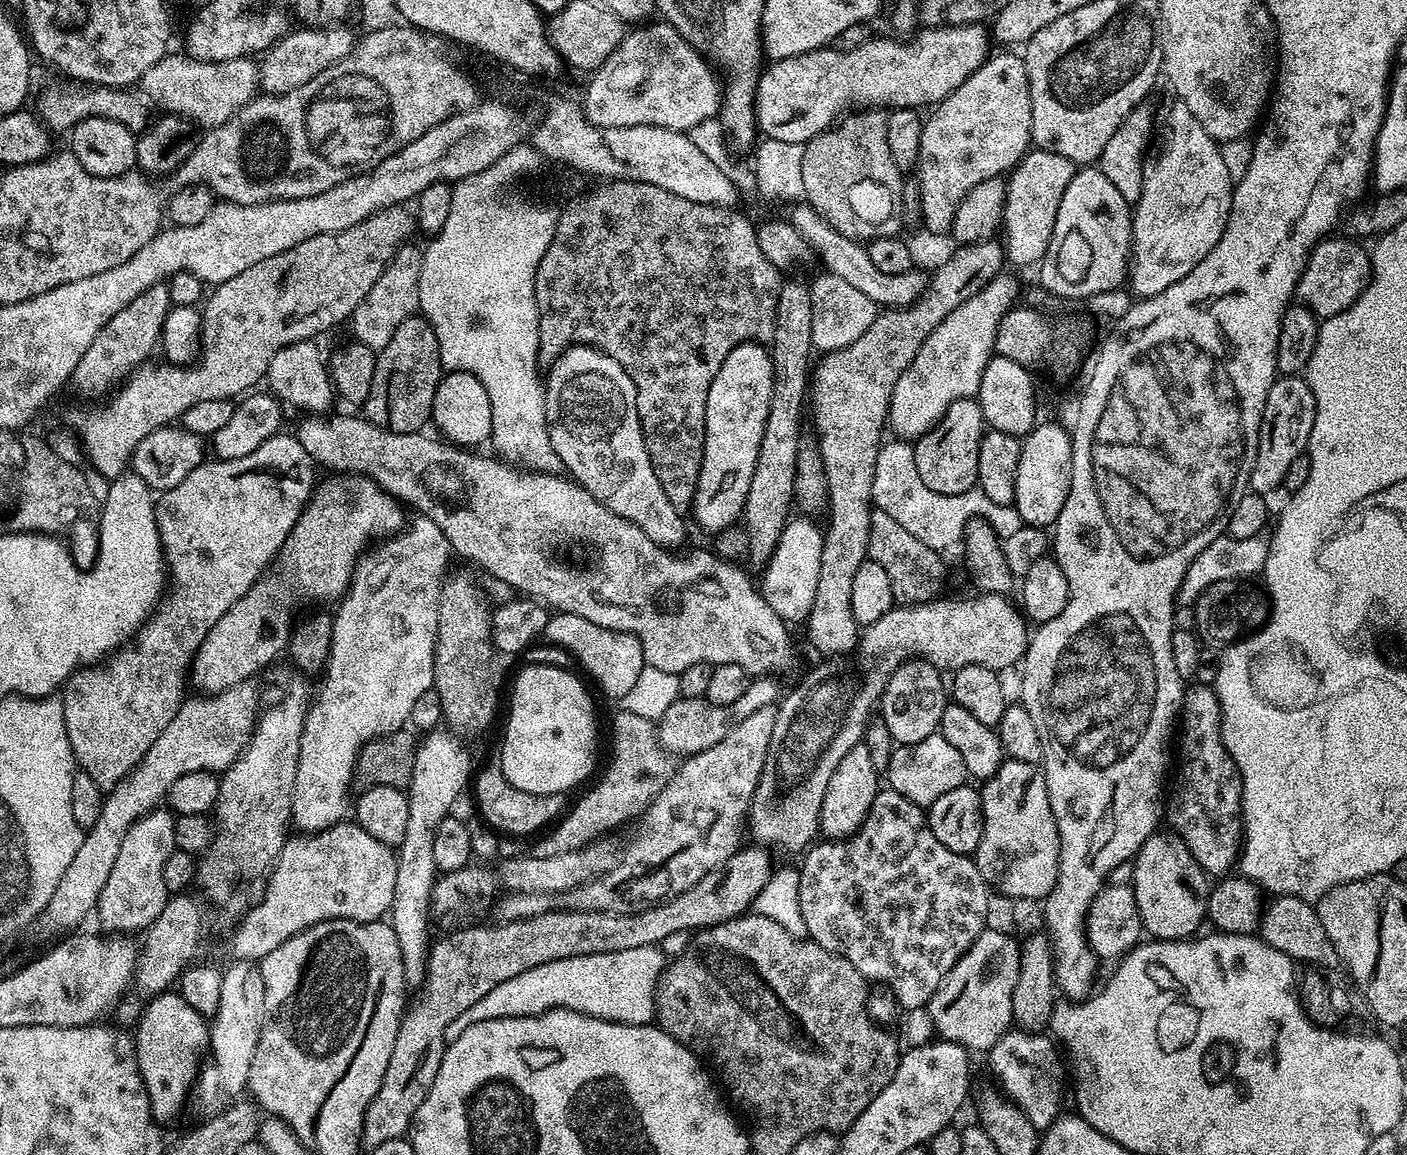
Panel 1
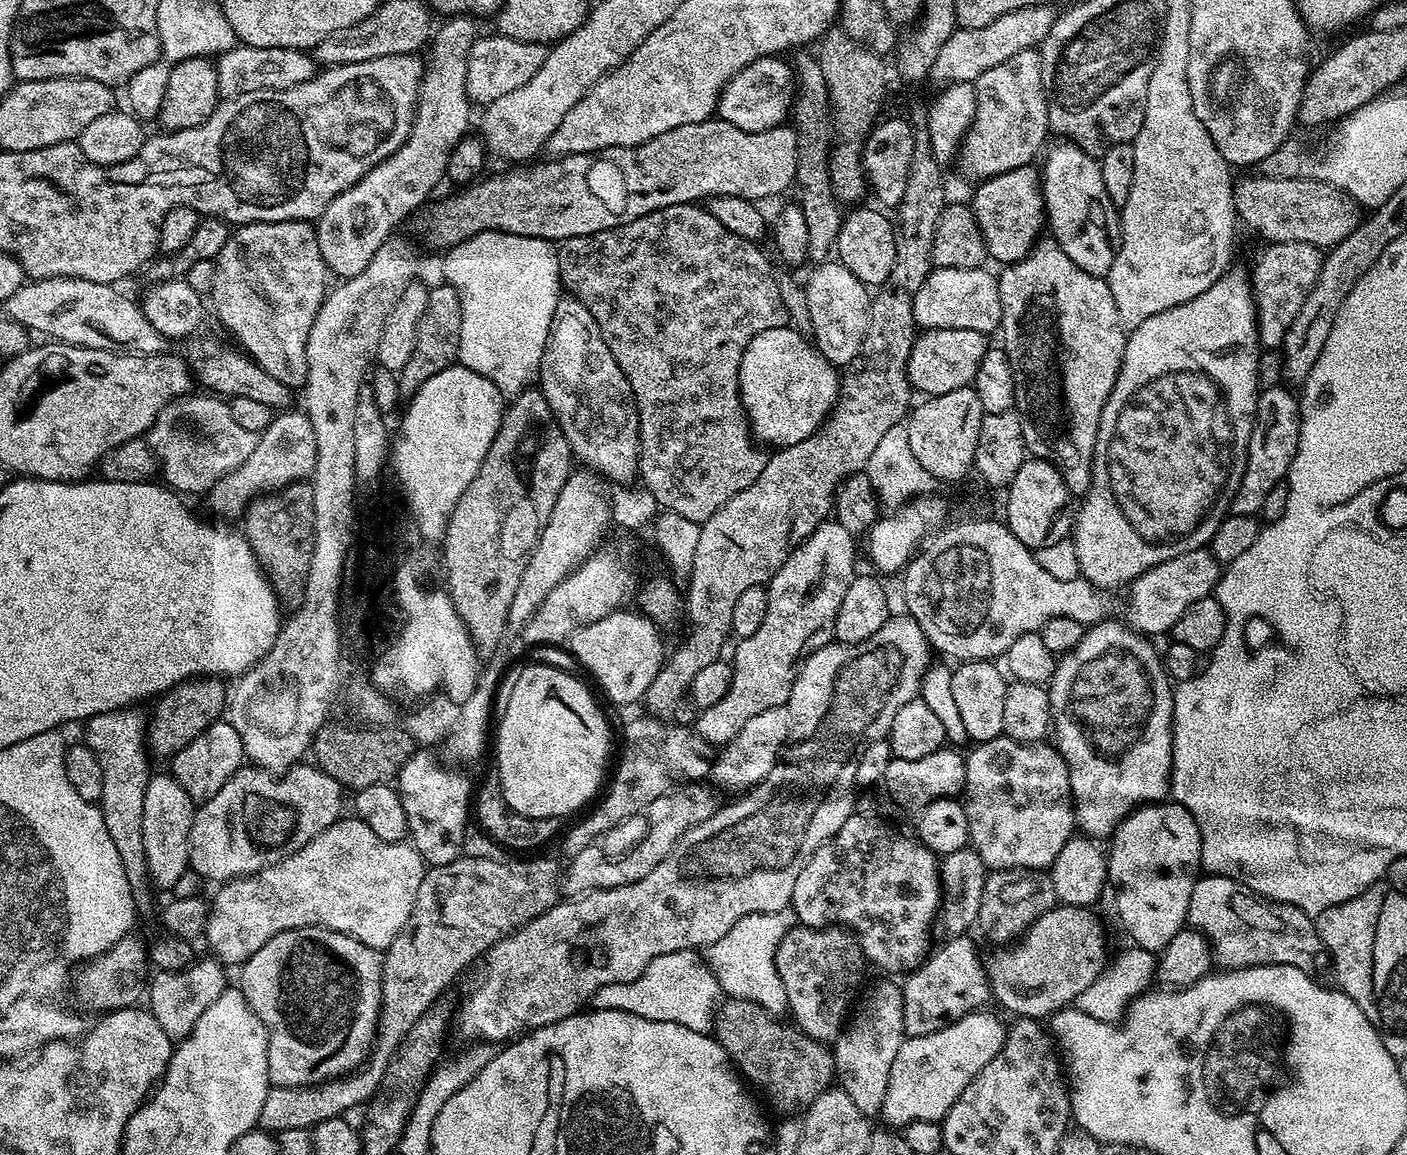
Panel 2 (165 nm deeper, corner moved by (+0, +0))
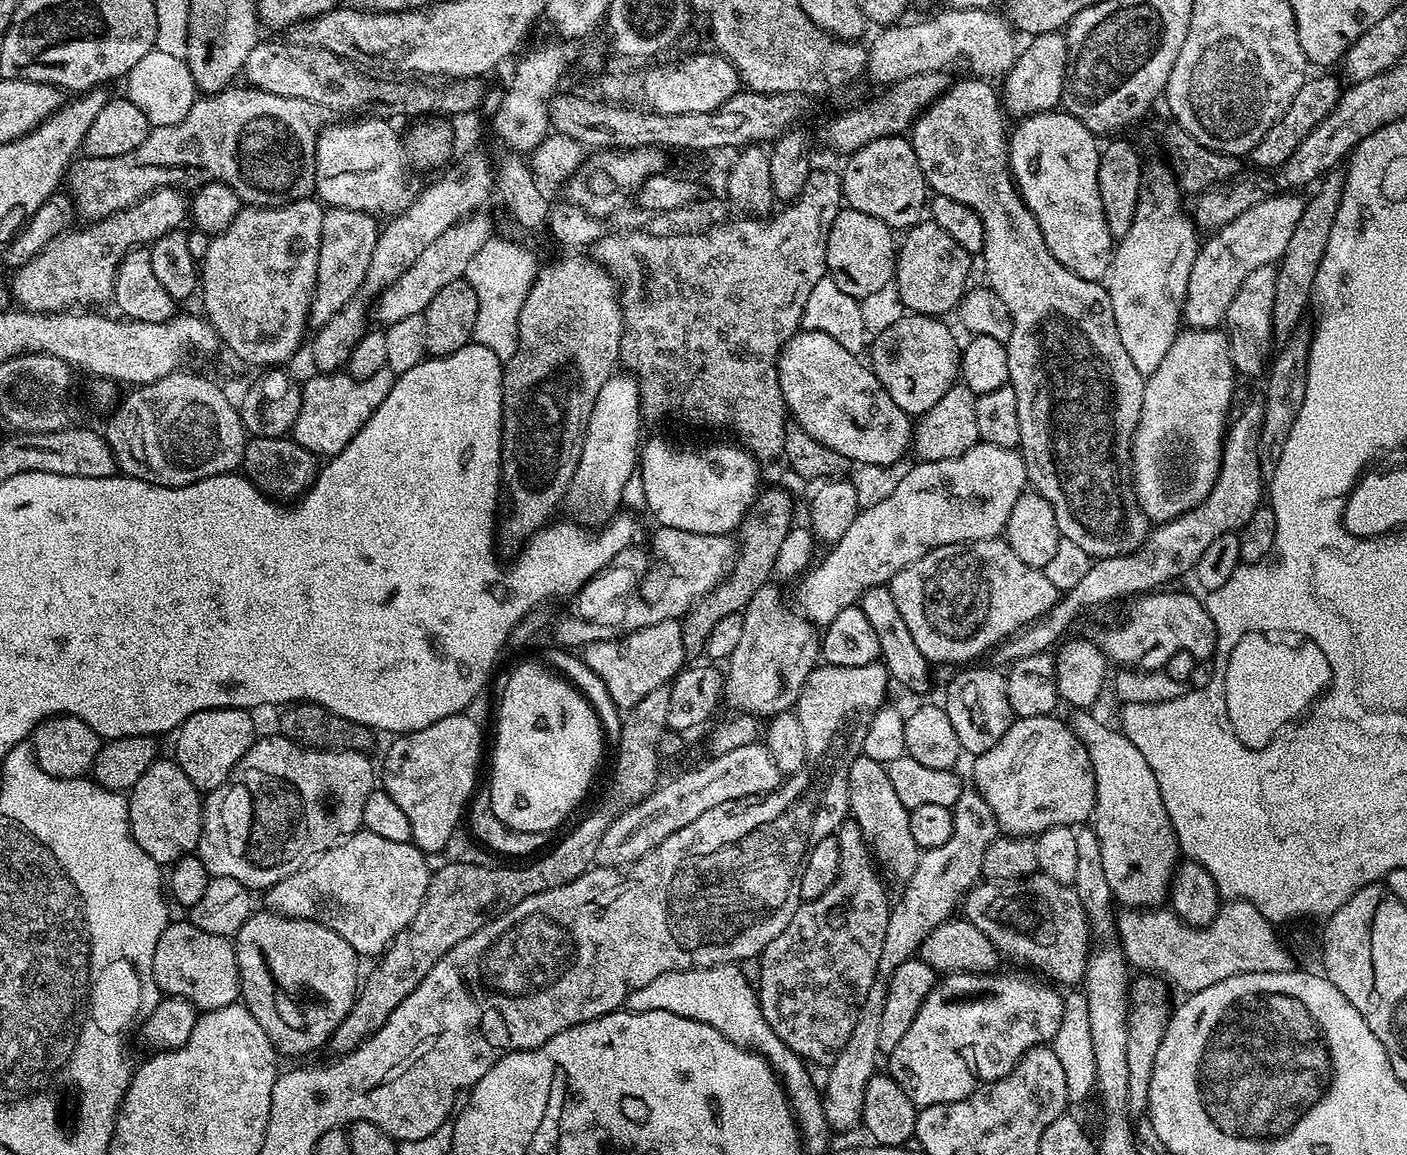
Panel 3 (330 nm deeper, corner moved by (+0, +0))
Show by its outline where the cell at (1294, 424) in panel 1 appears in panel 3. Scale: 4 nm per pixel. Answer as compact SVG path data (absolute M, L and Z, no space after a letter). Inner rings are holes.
M1263 399L1252 400L1227 425L1224 449L1220 455L1218 478L1198 506L1186 510L1173 520L1163 521L1148 533L1148 539L1136 552L1125 556L1093 559L1090 570L1075 584L1058 597L1056 604L1044 616L1039 616L1026 627L1019 628L1015 634L1005 638L994 649L995 663L1011 666L1022 658L1030 658L1039 652L1047 653L1053 646L1061 643L1064 631L1080 616L1080 608L1091 604L1106 604L1122 596L1135 598L1153 590L1163 589L1175 576L1184 576L1193 571L1202 558L1202 550L1227 532L1239 533L1254 512L1262 505L1266 496L1266 477L1260 471L1258 458L1258 436L1262 434Z

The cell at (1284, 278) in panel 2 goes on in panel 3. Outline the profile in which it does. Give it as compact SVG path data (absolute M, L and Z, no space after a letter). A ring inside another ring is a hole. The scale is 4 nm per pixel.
M1271 264L1250 270L1242 286L1238 286L1238 294L1234 294L1234 302L1230 302L1230 310L1224 316L1230 358L1241 377L1256 376L1260 371L1261 375L1269 363L1268 348L1273 347L1271 310L1274 307L1275 276L1276 268Z

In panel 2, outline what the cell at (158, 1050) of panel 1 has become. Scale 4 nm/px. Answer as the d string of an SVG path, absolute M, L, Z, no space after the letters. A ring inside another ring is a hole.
M215 958L207 959L193 959L192 963L177 972L157 971L156 977L153 975L147 985L146 1007L154 1014L154 1018L158 1018L158 1026L166 1030L173 1042L186 1039L190 1030L194 1030L194 1022L202 1018L202 1010L207 1010L229 987L230 980L224 973L227 972L225 965Z

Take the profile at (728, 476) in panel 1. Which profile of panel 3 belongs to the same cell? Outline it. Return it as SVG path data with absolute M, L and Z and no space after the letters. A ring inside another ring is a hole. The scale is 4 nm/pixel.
M795 332L776 360L785 409L806 434L844 455L853 465L896 464L905 459L904 451L909 451L913 421L860 359L846 346L838 346L830 334Z

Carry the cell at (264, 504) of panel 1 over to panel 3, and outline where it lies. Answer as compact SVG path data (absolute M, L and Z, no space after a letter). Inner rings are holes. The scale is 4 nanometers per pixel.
M386 367L370 374L370 378L365 380L355 380L344 370L315 375L300 384L301 406L290 436L298 442L298 446L304 446L317 458L331 458L349 444L354 434L362 430L370 414L374 414L374 410L382 406L386 394L394 390L397 373Z

